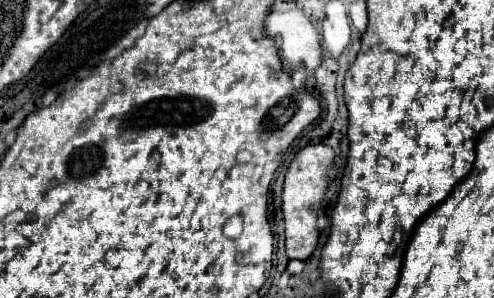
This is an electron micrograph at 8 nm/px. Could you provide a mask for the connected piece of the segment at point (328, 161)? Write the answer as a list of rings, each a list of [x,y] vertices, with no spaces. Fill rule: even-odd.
[[[307,144],[303,150],[297,152],[293,158],[287,174],[285,174],[285,188],[283,188],[283,216],[285,216],[285,248],[289,260],[307,260],[319,242],[319,208],[325,198],[329,186],[329,170],[333,166],[333,148],[325,144]]]

